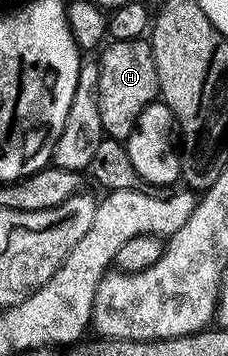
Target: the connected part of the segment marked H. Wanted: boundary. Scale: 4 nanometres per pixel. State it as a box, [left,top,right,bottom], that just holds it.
[96,38,159,142]

